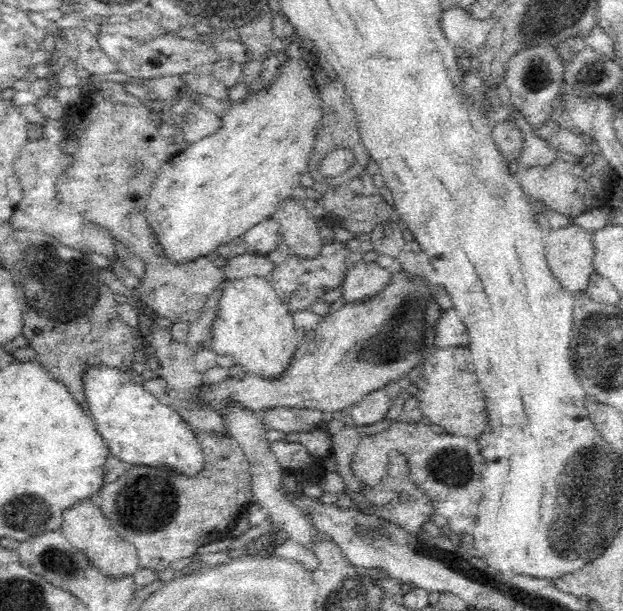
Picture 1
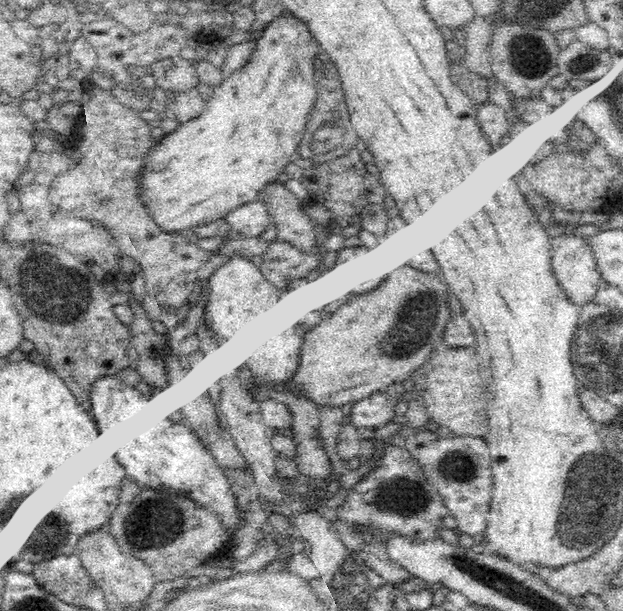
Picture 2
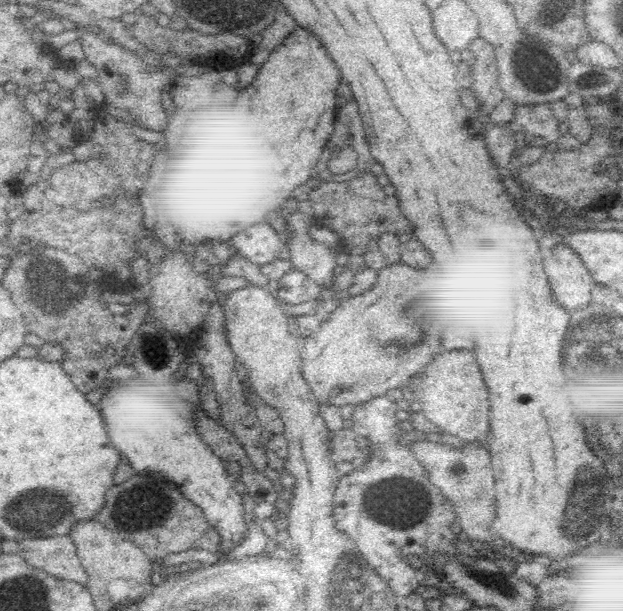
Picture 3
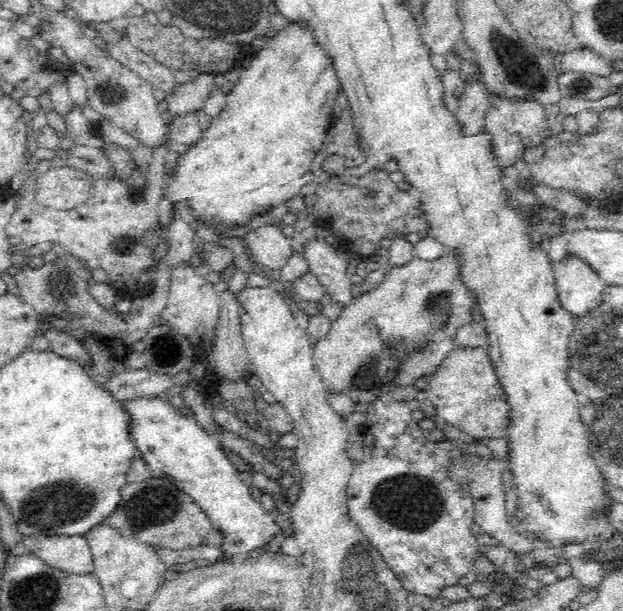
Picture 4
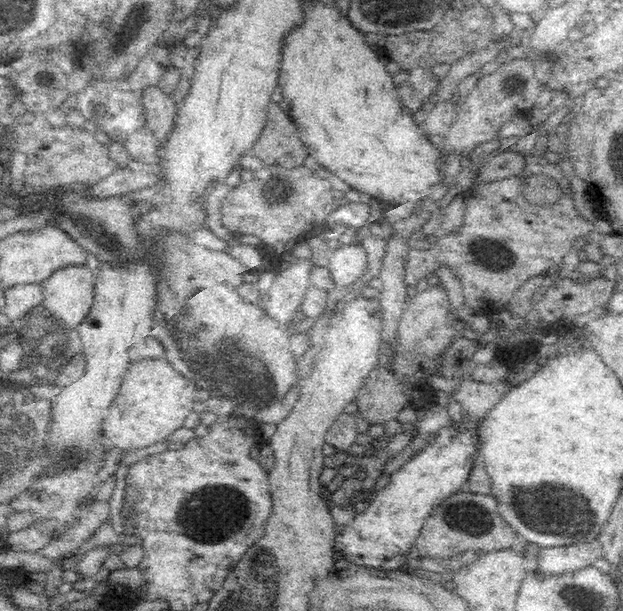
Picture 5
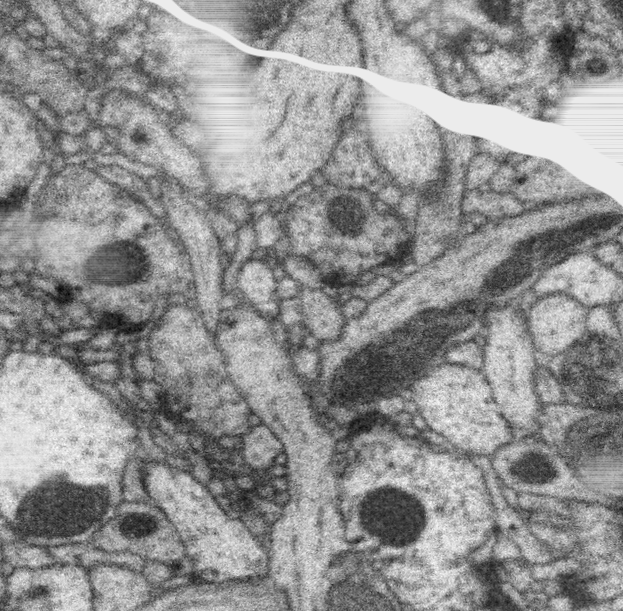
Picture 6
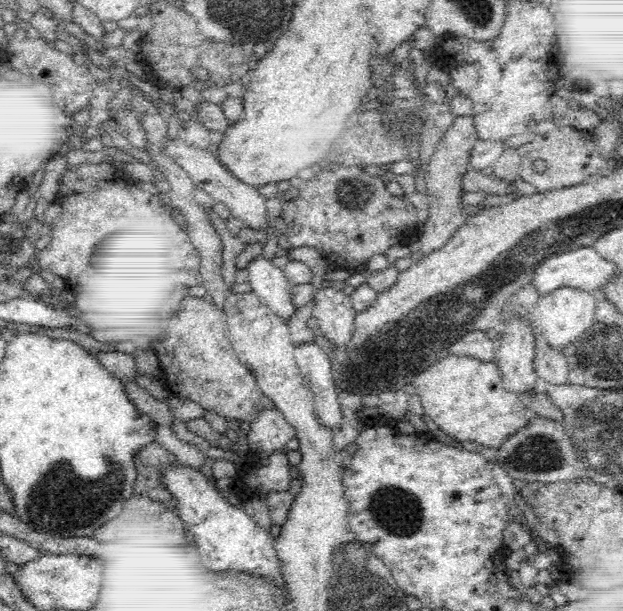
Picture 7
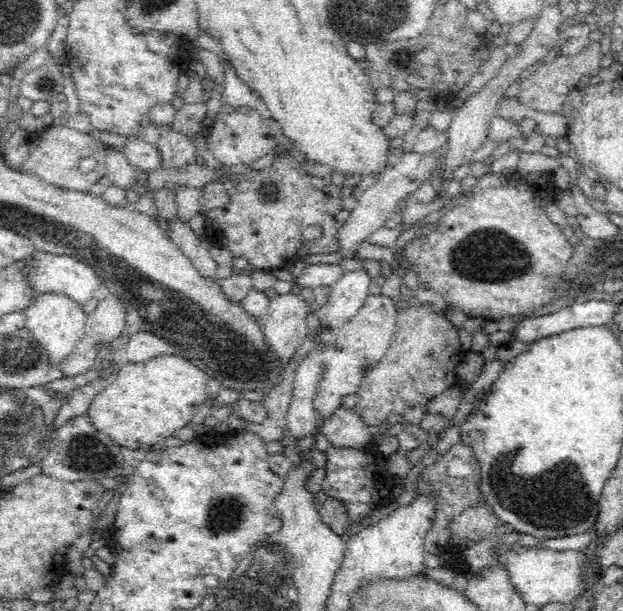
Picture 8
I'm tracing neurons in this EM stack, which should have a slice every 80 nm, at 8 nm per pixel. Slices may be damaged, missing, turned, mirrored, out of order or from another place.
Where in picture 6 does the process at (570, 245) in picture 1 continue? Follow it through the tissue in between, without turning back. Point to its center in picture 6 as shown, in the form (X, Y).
(555, 322)

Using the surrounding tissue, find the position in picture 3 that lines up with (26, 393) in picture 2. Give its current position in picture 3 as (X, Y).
(27, 389)

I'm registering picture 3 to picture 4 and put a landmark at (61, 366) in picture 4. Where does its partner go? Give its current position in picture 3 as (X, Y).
(50, 369)

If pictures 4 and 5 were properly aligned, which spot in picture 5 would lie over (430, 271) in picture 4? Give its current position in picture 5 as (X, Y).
(215, 268)

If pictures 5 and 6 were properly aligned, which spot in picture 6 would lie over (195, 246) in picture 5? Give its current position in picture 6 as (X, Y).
(430, 271)

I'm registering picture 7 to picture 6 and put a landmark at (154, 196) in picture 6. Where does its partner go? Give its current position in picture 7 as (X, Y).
(159, 186)

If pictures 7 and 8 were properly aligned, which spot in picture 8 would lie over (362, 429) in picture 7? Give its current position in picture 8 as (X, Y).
(260, 429)

